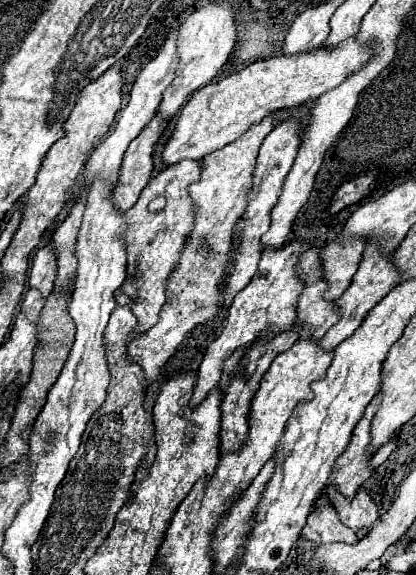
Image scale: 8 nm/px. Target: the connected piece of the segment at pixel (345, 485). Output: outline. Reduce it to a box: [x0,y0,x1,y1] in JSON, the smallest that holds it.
[328,392,382,498]

